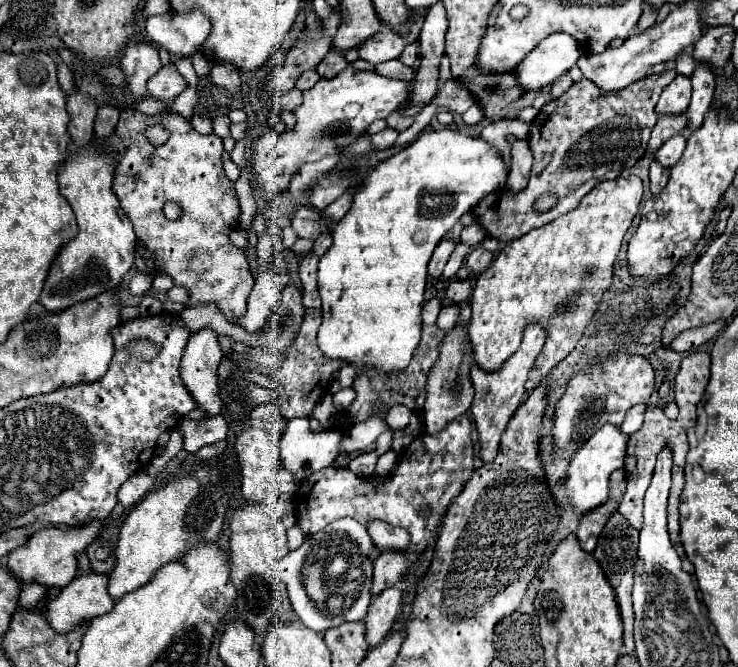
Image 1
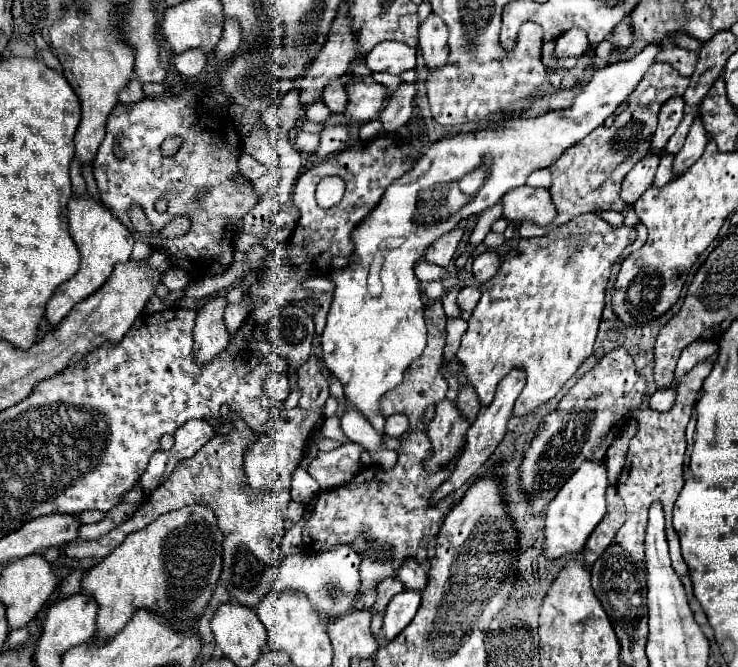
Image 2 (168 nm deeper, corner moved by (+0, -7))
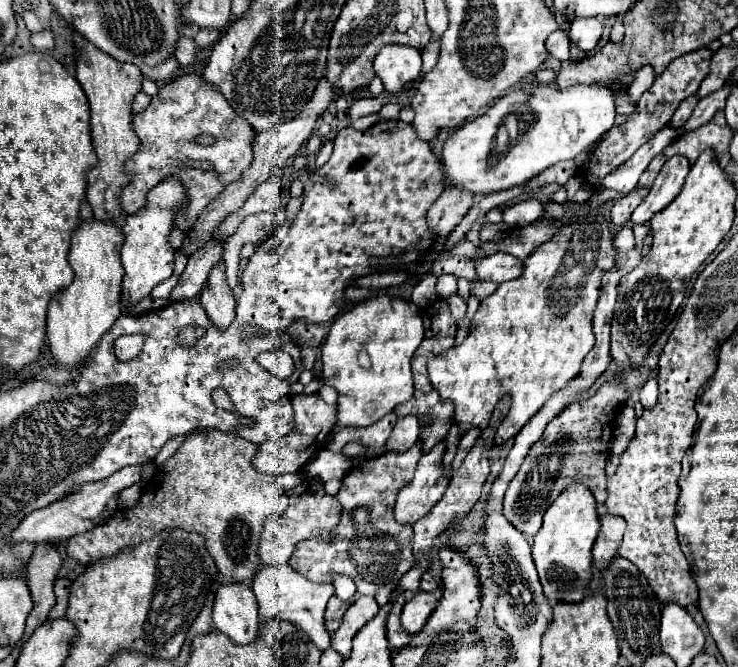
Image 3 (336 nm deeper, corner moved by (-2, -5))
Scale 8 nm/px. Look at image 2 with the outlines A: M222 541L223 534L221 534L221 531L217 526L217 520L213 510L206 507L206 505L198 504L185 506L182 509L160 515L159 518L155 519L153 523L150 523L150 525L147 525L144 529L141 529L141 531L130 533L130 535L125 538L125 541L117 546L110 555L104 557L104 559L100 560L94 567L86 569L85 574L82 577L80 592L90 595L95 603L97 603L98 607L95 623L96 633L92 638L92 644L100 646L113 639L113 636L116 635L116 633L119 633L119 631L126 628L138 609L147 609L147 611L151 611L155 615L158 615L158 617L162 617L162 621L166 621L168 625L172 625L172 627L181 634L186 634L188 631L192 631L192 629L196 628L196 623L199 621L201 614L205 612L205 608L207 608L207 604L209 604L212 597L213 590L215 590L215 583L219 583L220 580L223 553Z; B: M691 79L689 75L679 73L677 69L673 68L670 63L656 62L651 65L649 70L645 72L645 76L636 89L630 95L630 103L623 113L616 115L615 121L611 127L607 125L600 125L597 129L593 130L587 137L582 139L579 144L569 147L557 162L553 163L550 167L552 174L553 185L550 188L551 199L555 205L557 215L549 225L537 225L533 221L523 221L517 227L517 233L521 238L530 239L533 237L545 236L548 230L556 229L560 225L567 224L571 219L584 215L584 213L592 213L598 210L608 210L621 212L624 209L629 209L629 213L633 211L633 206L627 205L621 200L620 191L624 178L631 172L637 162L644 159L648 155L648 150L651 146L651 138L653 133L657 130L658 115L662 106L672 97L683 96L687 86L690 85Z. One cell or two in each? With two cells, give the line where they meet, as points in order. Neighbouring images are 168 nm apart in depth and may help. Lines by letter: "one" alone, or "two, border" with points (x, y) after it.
A: one
B: one

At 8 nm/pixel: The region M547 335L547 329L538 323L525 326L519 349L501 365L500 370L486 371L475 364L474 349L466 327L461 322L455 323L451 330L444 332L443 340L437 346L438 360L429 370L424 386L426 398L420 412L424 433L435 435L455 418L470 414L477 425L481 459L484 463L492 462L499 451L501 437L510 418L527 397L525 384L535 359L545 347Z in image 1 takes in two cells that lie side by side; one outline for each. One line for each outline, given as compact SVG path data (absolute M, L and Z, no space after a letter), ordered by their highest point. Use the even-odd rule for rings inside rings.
M461 322L455 323L451 330L444 332L443 340L440 340L437 350L438 360L428 372L426 386L424 386L426 398L420 412L424 433L432 435L441 432L455 418L469 414L474 398L470 371L476 360L466 327Z
M531 323L525 326L522 333L521 345L519 349L504 362L500 370L486 371L479 368L477 364L471 367L471 380L474 387L474 398L470 406L469 414L474 418L477 425L479 442L481 444L481 459L484 463L494 460L501 443L501 437L507 428L510 418L519 409L527 397L525 384L527 383L530 371L535 359L541 355L545 342L547 342L547 329L540 327L538 323Z

